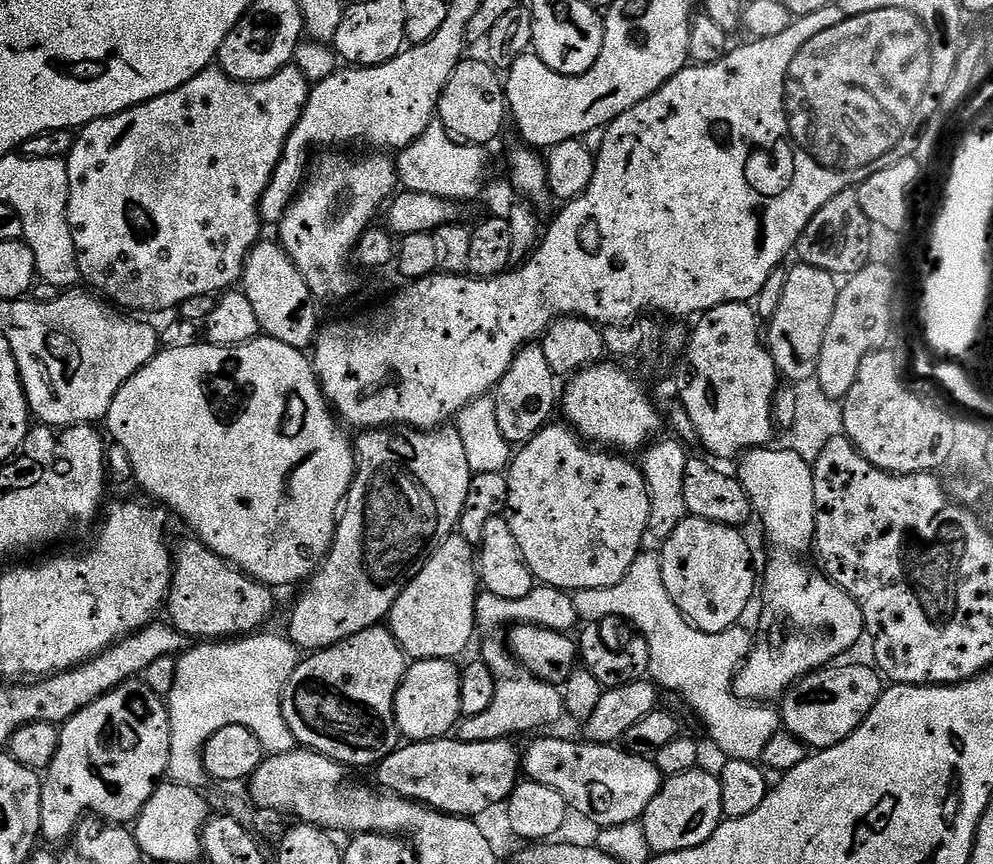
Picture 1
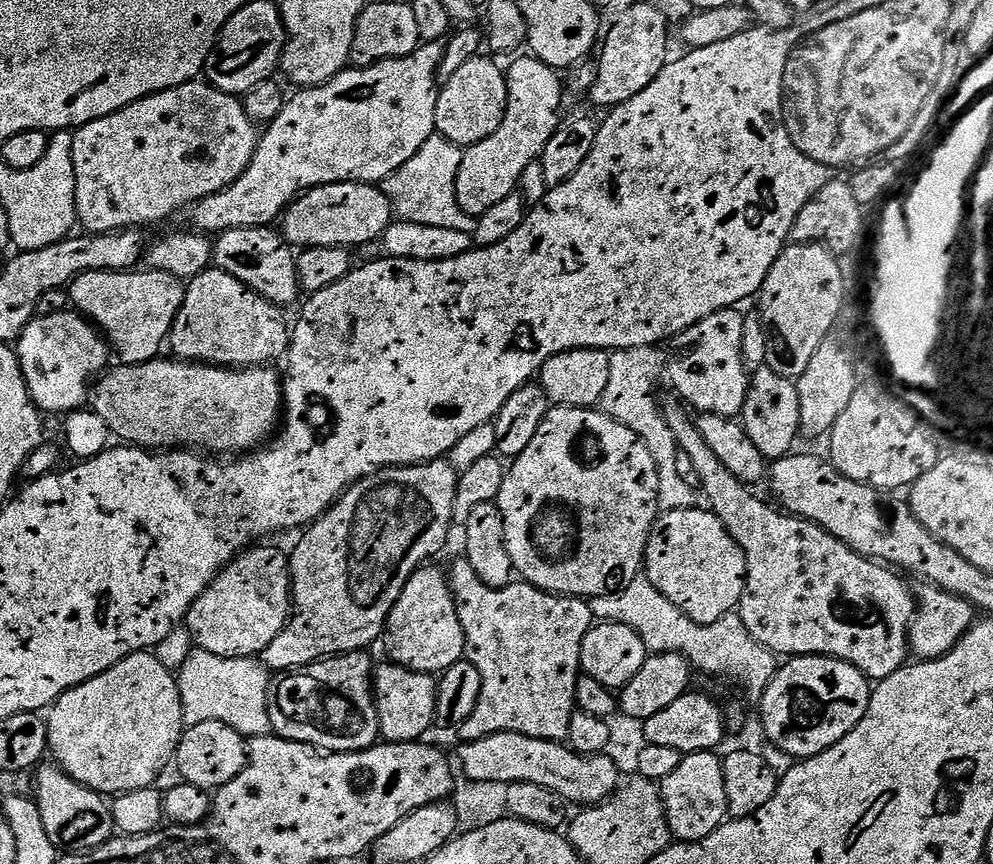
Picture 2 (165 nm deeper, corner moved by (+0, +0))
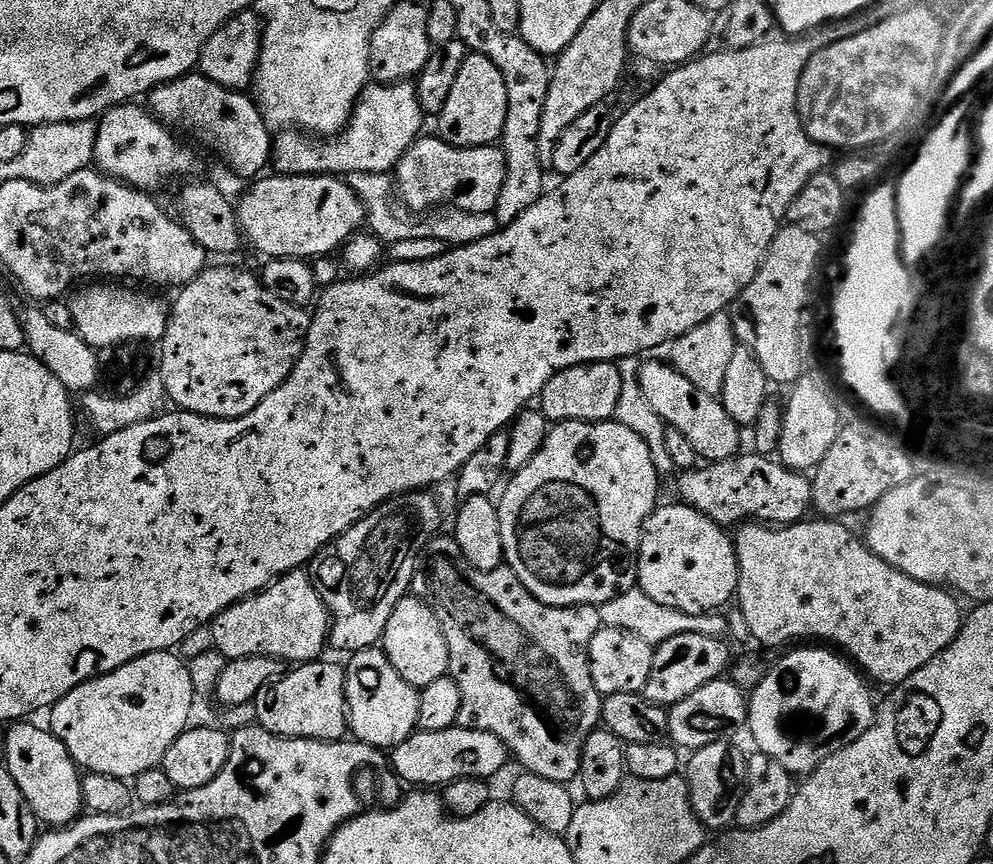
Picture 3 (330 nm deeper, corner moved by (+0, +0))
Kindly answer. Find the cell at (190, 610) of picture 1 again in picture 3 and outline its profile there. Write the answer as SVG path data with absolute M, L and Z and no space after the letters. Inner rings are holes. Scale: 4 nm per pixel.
M297 570L287 572L261 592L247 596L237 604L231 604L226 611L218 614L212 621L212 646L221 652L225 661L249 660L251 656L266 656L269 660L282 660L295 662L297 665L316 662L325 655L324 644L330 640L330 613L328 607L322 602L318 590L312 584L311 575L307 571Z

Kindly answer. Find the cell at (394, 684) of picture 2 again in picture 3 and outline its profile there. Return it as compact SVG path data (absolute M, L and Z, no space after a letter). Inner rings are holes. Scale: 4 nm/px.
M383 647L363 648L349 660L352 661L346 664L346 702L351 735L371 748L397 748L417 731L420 692L394 670Z

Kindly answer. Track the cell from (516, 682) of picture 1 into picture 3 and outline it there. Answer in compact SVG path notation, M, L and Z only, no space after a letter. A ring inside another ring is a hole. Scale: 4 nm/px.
M437 535L424 549L422 559L416 565L416 573L412 579L410 592L411 595L426 601L432 607L438 622L442 626L442 634L446 634L446 646L450 654L448 675L454 682L458 682L458 690L462 690L462 710L456 719L457 725L462 728L482 730L497 736L508 747L515 763L523 771L533 772L542 778L550 778L550 782L571 785L580 774L582 750L586 738L590 738L590 734L601 727L602 724L600 719L602 697L594 686L594 678L590 674L590 658L588 657L590 642L596 631L602 626L599 607L594 604L580 604L576 608L555 608L549 604L544 604L538 598L534 598L534 594L530 594L530 590L526 590L524 583L513 574L511 568L501 566L489 572L478 570L474 566L470 566L470 562L466 562L456 539L451 535L444 535Z

